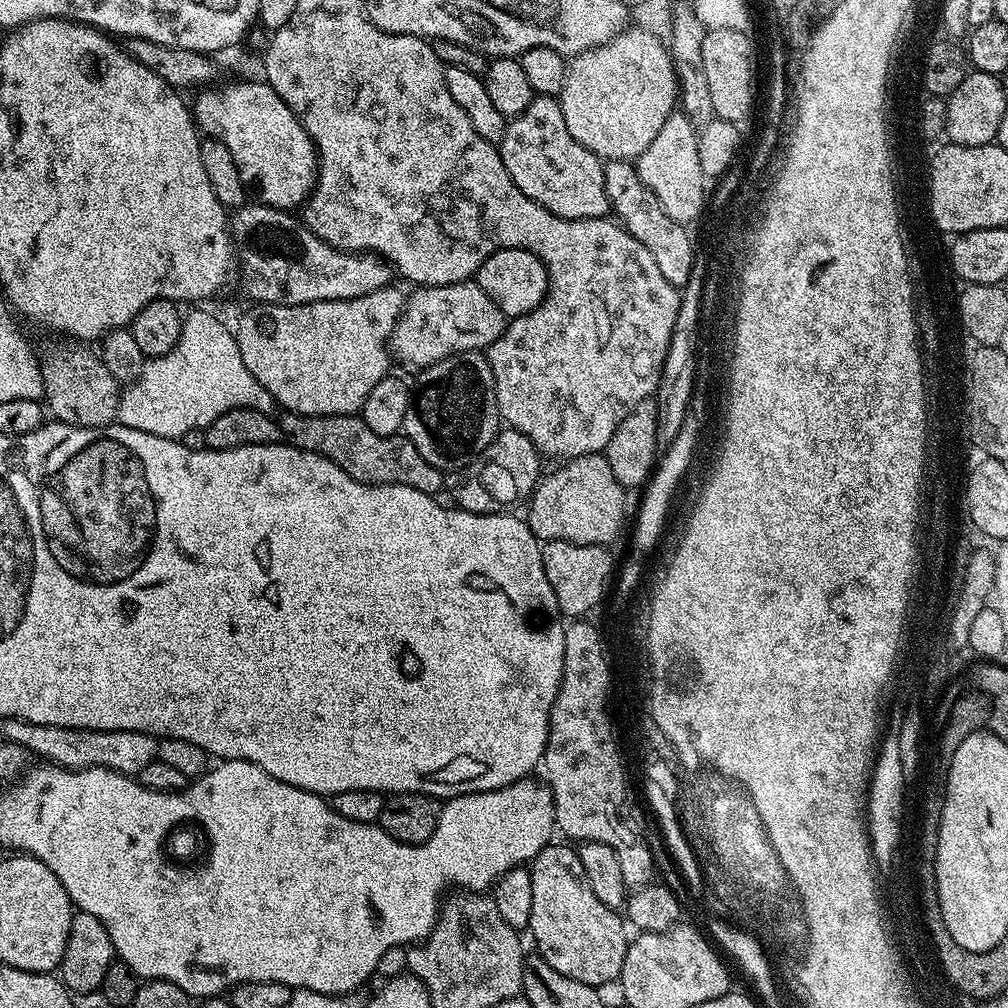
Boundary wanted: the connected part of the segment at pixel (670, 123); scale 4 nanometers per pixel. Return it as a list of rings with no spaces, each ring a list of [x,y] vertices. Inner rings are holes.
[[[673,111],[666,118],[662,130],[658,130],[658,138],[654,138],[654,142],[650,142],[650,146],[646,146],[644,153],[634,161],[642,182],[646,182],[646,186],[654,190],[654,198],[662,202],[662,210],[666,210],[666,214],[670,214],[674,222],[685,226],[692,226],[706,212],[706,177],[698,162],[697,135],[698,128],[694,121],[685,116],[683,111]]]

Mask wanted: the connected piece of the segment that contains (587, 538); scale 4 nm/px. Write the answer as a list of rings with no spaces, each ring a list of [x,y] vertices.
[[[591,452],[585,456],[561,463],[557,472],[543,477],[536,491],[527,501],[526,519],[537,540],[565,540],[571,544],[611,545],[611,540],[624,524],[624,496],[626,489],[614,478],[610,462],[601,453]]]

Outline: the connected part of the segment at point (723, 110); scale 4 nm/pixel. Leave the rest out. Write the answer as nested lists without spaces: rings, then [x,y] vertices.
[[[711,29],[705,31],[702,42],[702,70],[710,86],[710,102],[714,102],[717,120],[744,122],[752,112],[752,95],[756,92],[756,52],[749,40],[744,40],[743,32],[732,29]]]

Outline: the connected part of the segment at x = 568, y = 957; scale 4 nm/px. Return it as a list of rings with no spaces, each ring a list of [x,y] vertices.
[[[549,843],[530,861],[532,901],[527,931],[532,932],[535,951],[558,974],[599,989],[600,984],[619,981],[630,943],[630,936],[624,933],[626,920],[617,909],[598,902],[582,870],[579,851],[567,843],[556,843]]]

